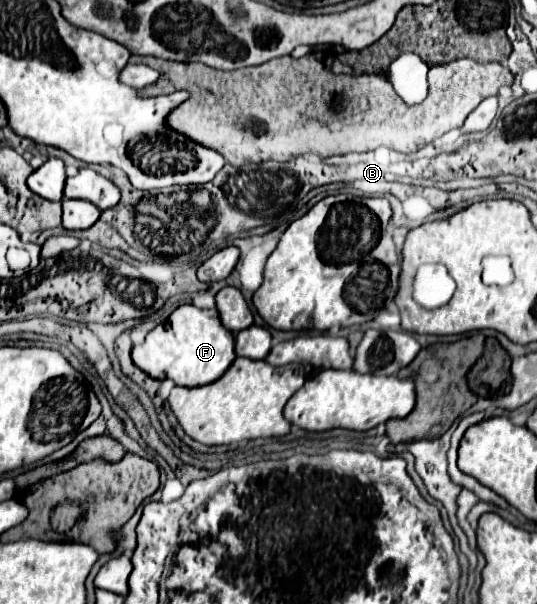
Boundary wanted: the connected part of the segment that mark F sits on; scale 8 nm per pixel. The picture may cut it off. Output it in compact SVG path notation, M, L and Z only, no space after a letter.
M192 304L178 306L170 318L148 332L146 342L132 348L132 360L156 380L170 378L176 386L204 386L218 380L234 362L234 334L226 330L216 310L202 310Z

